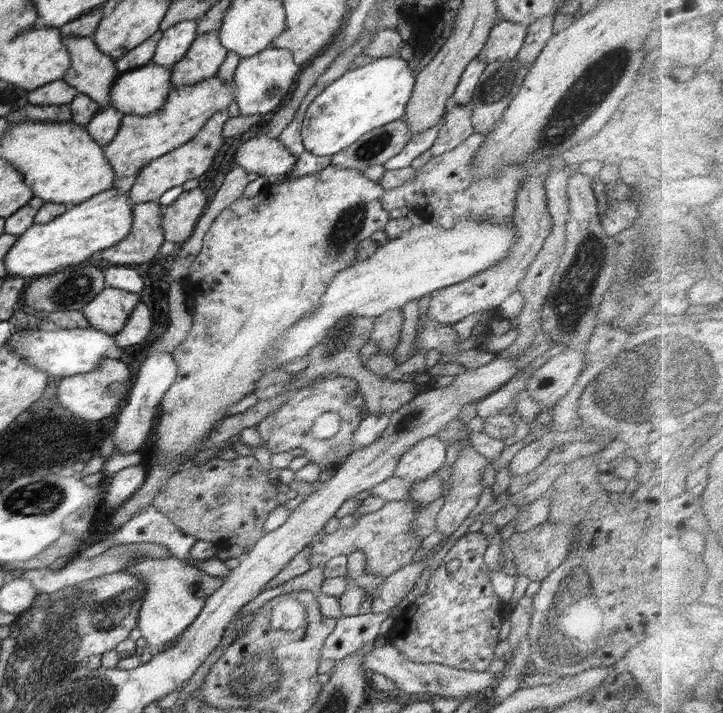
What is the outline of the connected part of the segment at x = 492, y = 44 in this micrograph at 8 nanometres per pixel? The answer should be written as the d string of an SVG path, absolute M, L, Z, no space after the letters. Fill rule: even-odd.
M500 19L490 30L488 41L479 56L483 61L510 60L524 46L527 26Z

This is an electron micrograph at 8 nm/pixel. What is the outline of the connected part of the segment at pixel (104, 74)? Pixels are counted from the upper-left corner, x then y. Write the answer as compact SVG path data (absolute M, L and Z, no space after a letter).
M66 36L62 43L71 61L61 79L94 102L109 104L112 85L121 74L115 59L100 52L90 37Z

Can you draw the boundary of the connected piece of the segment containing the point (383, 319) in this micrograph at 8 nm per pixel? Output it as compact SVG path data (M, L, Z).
M394 308L376 317L376 322L369 336L380 352L391 354L400 342L400 332L404 324L401 308Z

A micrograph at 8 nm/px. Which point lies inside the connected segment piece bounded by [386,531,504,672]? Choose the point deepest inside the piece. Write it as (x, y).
(456, 621)

